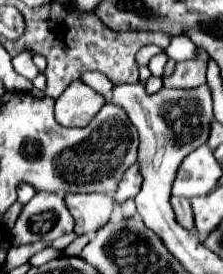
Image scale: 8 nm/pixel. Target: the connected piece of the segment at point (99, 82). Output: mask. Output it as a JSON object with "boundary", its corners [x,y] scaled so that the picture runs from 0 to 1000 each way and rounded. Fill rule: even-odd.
{"boundary":[[[372,266],[363,281],[354,281],[372,303],[390,303],[408,325],[426,325],[435,339],[453,339],[453,347],[489,347],[498,339],[498,325],[507,325],[507,303],[462,274],[462,266]]]}

